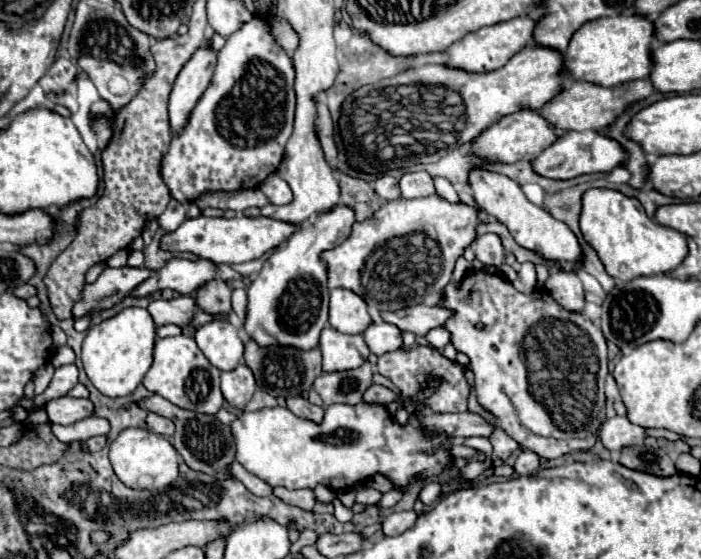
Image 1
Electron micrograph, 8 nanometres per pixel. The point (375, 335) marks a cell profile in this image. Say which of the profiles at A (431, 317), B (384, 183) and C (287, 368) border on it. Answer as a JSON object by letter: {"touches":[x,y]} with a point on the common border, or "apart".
{"A":{"touches":[392,324]},"B":"apart","C":"apart"}

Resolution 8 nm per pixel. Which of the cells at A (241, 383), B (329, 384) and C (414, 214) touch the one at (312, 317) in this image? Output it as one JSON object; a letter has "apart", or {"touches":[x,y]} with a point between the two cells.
{"A":"apart","B":"apart","C":{"touches":[332,248]}}

